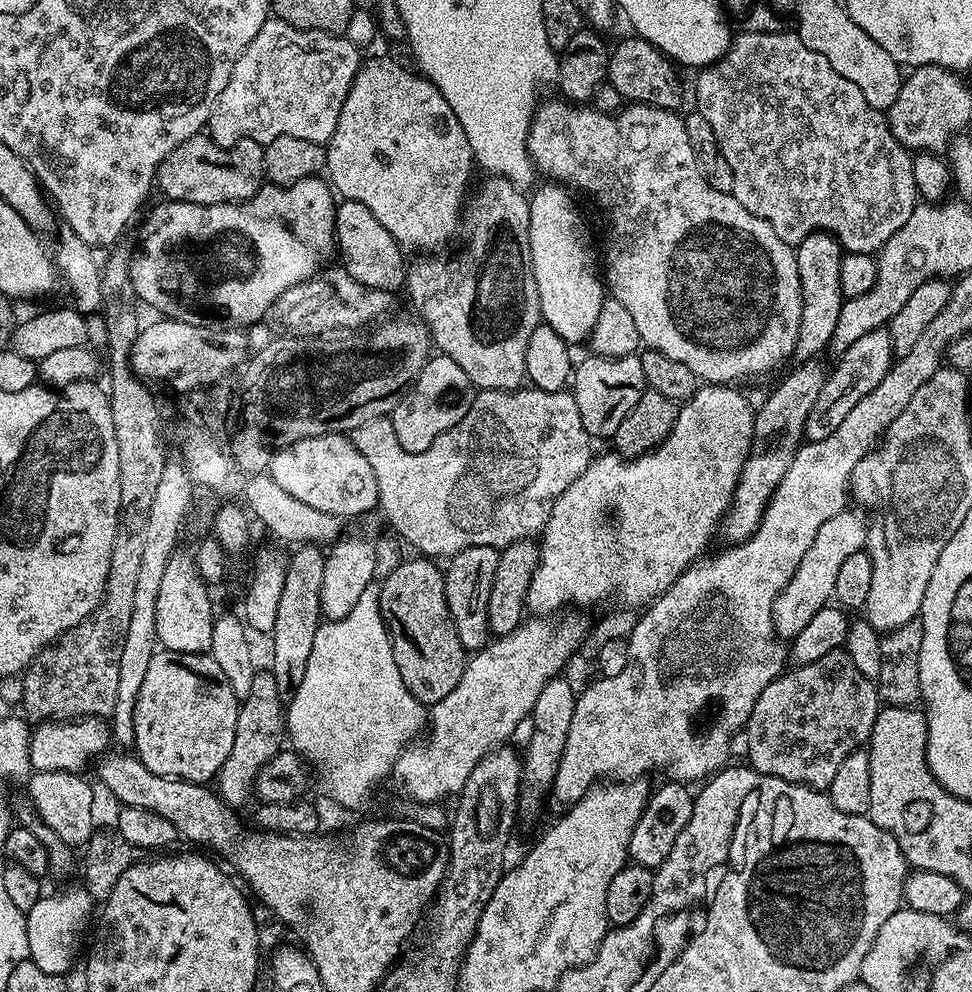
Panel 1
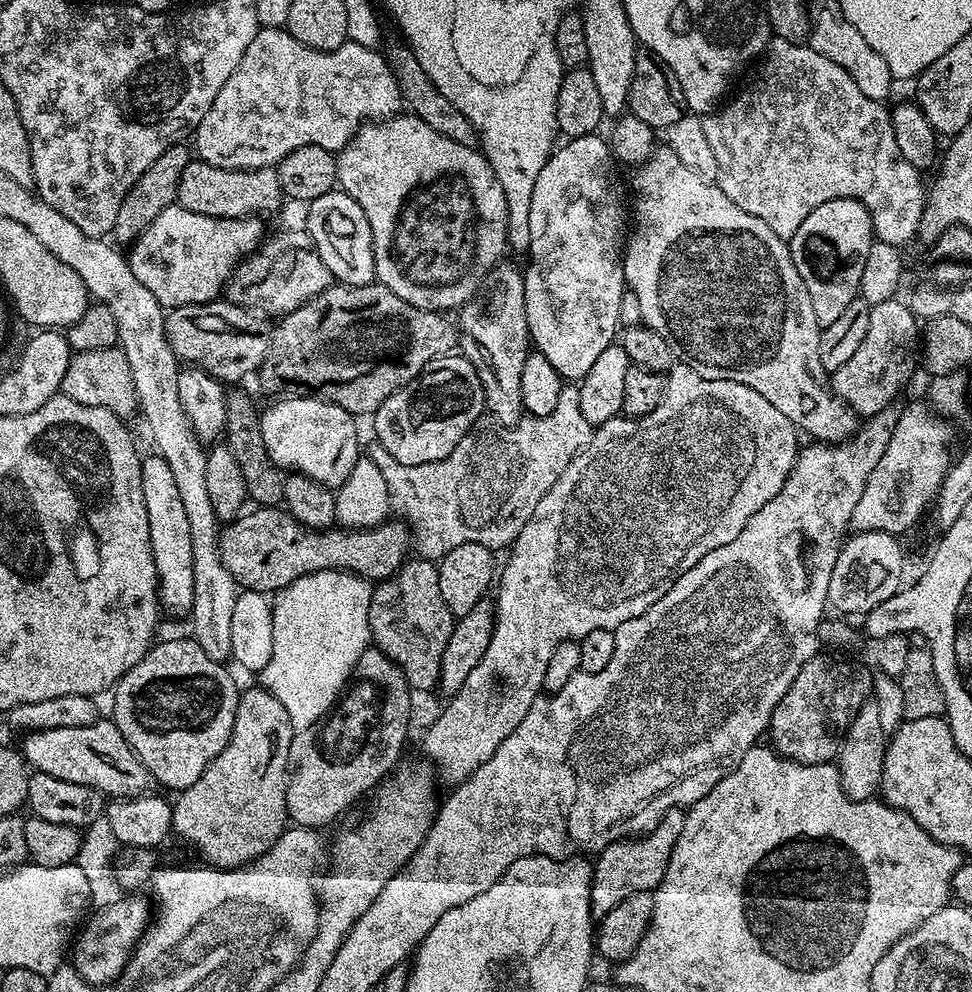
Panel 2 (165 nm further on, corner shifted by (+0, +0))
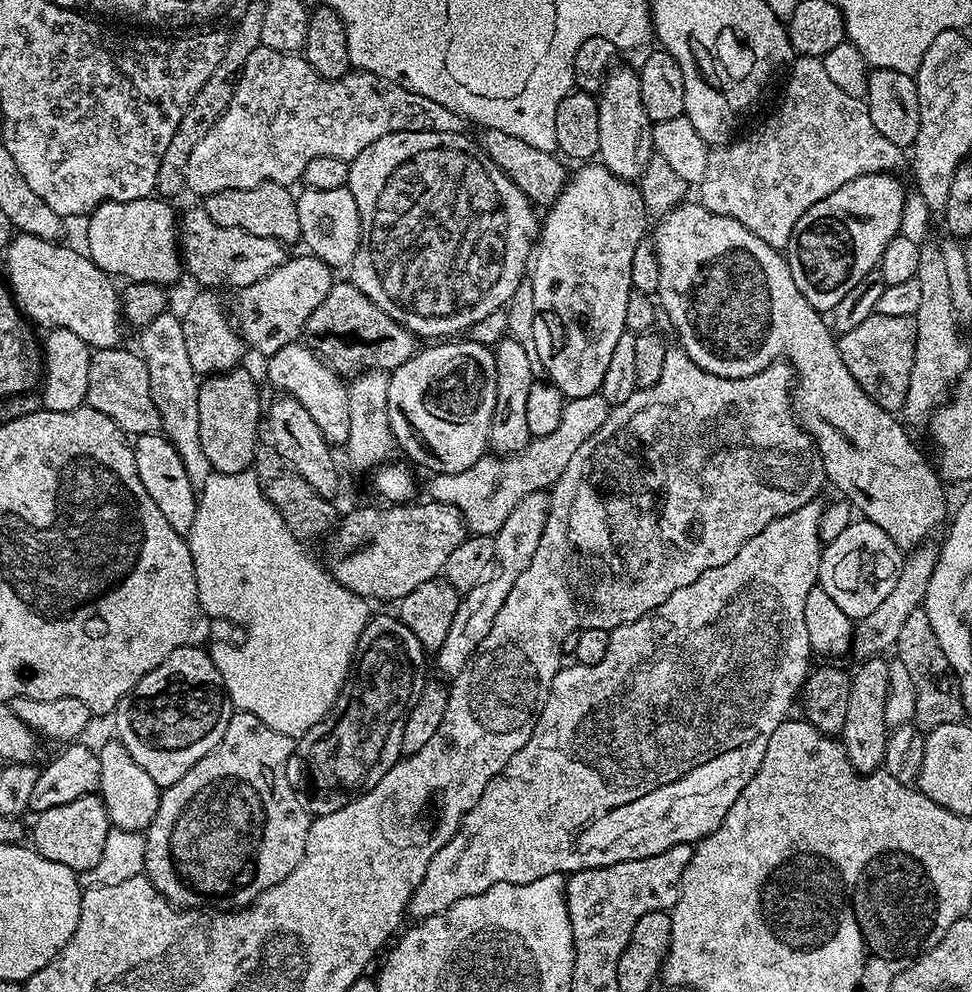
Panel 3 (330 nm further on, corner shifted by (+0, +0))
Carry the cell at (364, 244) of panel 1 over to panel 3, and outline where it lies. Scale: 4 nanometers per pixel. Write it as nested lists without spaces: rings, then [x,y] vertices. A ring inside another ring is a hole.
[[[347,186],[338,190],[304,188],[301,193],[296,196],[296,205],[300,240],[308,247],[305,249],[334,270],[347,269],[360,245],[360,219],[354,194],[350,194]]]

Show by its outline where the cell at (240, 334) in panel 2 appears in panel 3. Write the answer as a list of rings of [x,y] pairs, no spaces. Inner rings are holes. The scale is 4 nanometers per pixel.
[[[311,254],[303,255],[296,256],[293,260],[292,257],[285,259],[284,264],[278,266],[278,270],[274,270],[266,278],[262,278],[258,282],[254,282],[250,289],[252,300],[242,301],[240,313],[234,316],[238,331],[243,336],[245,345],[251,351],[253,348],[254,351],[261,352],[261,357],[270,357],[278,350],[282,350],[282,346],[297,343],[308,327],[310,314],[314,314],[314,310],[318,310],[318,306],[322,306],[322,302],[326,299],[326,294],[330,294],[334,283],[334,277],[332,277],[334,276],[334,269],[316,256]]]

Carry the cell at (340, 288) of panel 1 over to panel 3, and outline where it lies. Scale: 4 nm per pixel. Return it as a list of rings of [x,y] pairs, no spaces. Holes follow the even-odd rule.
[[[202,206],[189,210],[178,220],[178,243],[183,267],[200,283],[204,290],[220,288],[251,289],[254,282],[266,278],[286,259],[285,245],[274,238],[258,238],[241,228],[218,226]]]

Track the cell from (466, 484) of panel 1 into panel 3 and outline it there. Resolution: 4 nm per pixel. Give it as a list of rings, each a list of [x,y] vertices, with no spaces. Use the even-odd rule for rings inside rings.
[[[602,395],[574,398],[565,403],[562,422],[551,434],[529,440],[521,452],[511,454],[486,454],[466,470],[453,476],[436,474],[428,484],[427,495],[438,502],[454,506],[462,514],[465,529],[478,536],[495,536],[496,531],[510,518],[510,510],[528,494],[551,489],[556,479],[566,470],[574,450],[582,446],[606,422],[610,405]]]

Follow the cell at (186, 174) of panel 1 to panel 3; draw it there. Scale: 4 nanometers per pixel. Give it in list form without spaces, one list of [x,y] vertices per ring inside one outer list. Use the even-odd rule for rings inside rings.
[[[268,180],[253,188],[222,190],[218,194],[210,194],[203,197],[202,207],[218,226],[241,228],[250,234],[258,234],[258,238],[274,238],[285,246],[291,246],[300,240],[298,206],[292,191],[291,187]]]

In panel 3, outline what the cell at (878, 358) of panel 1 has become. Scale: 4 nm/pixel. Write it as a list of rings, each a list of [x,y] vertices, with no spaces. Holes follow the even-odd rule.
[[[873,312],[866,322],[854,326],[854,330],[843,333],[839,337],[842,362],[846,362],[846,370],[862,386],[862,390],[874,403],[882,406],[887,412],[899,413],[906,402],[906,392],[910,390],[910,374],[914,370],[914,346],[916,345],[916,317],[903,316],[893,318],[890,314],[878,314]]]

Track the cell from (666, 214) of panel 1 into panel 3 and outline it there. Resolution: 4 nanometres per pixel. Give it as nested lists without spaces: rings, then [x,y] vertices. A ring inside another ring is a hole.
[[[699,202],[677,205],[661,216],[655,228],[658,260],[655,295],[663,315],[664,312],[668,315],[680,339],[677,340],[679,347],[693,362],[702,366],[702,370],[722,378],[746,378],[780,361],[791,364],[794,373],[792,410],[801,428],[810,433],[818,446],[827,483],[831,487],[833,484],[840,491],[837,493],[863,519],[874,522],[878,530],[886,530],[902,550],[919,548],[925,543],[931,537],[928,535],[940,523],[943,525],[949,515],[948,504],[944,501],[945,481],[941,480],[933,461],[929,457],[927,460],[919,446],[908,437],[909,429],[893,413],[874,403],[862,386],[858,386],[850,370],[846,370],[846,362],[842,362],[840,345],[829,321],[817,308],[810,306],[802,290],[794,286],[794,274],[790,274],[785,253],[762,242],[762,238],[746,230],[742,222],[714,214]]]

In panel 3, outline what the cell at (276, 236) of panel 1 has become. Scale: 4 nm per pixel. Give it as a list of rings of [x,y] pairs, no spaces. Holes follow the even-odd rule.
[[[147,196],[130,202],[107,200],[87,217],[88,248],[86,255],[103,272],[121,281],[150,282],[169,286],[182,276],[182,257],[178,243],[178,216],[172,213],[167,199]]]

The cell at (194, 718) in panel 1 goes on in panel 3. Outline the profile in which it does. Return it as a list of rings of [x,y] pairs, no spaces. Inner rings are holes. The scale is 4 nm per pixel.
[[[200,646],[174,650],[166,662],[154,666],[150,674],[140,679],[138,686],[134,686],[134,690],[122,698],[114,713],[115,735],[124,743],[126,750],[130,750],[130,758],[134,758],[134,762],[142,766],[142,770],[146,770],[146,774],[150,774],[161,789],[178,782],[182,774],[189,772],[199,760],[210,754],[210,750],[214,750],[214,746],[218,746],[218,742],[222,742],[222,734],[226,734],[226,726],[234,711],[222,682],[222,674],[212,661],[212,656],[204,653],[204,650]]]

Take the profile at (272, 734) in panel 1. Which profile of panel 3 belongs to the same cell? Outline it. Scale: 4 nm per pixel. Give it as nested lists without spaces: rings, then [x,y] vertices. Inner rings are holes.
[[[236,710],[233,711],[230,722],[226,726],[226,734],[222,734],[222,742],[218,742],[218,746],[214,746],[214,750],[210,750],[210,754],[206,754],[206,758],[199,760],[189,772],[182,774],[182,778],[178,778],[178,782],[174,782],[169,788],[161,791],[158,814],[154,814],[154,822],[150,822],[150,826],[144,832],[146,842],[144,872],[149,882],[170,903],[175,904],[181,910],[203,909],[205,906],[219,906],[224,910],[247,908],[270,886],[282,882],[286,878],[286,874],[290,874],[290,870],[294,870],[294,866],[298,866],[298,862],[302,862],[302,858],[306,854],[306,838],[310,834],[313,817],[310,815],[305,801],[303,799],[300,801],[296,797],[296,792],[292,789],[291,782],[288,781],[288,759],[291,756],[294,756],[293,737],[266,726],[266,722],[262,722],[262,718],[258,718],[254,714]]]

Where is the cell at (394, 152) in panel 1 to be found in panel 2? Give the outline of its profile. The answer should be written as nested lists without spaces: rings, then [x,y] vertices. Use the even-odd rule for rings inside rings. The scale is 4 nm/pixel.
[[[397,114],[375,122],[365,122],[361,124],[352,141],[346,147],[341,148],[336,156],[336,179],[339,187],[366,214],[366,222],[370,222],[370,234],[372,235],[372,245],[374,246],[374,266],[376,267],[376,280],[398,294],[402,302],[410,302],[410,306],[418,306],[422,310],[430,310],[441,314],[451,313],[459,310],[481,291],[482,282],[489,279],[490,273],[497,264],[505,259],[505,254],[509,251],[508,246],[508,215],[506,214],[506,194],[494,174],[494,170],[489,166],[483,151],[476,148],[458,146],[458,142],[450,142],[450,138],[442,138],[438,130],[430,130],[422,118],[411,114]]]

